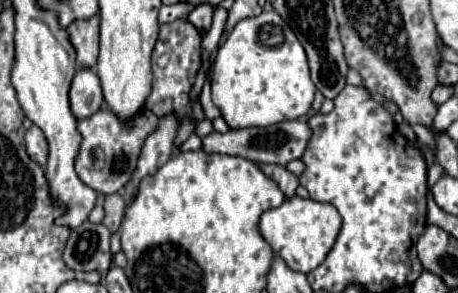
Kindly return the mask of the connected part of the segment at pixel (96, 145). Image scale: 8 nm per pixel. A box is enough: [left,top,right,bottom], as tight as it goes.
[76,110,158,194]

